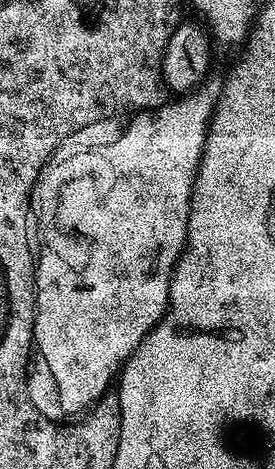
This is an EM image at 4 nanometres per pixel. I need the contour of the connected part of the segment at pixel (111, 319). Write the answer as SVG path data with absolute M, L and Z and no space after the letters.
M215 75L209 76L199 88L190 93L185 93L179 99L169 100L157 109L135 114L128 127L114 140L110 139L105 142L108 146L108 155L112 153L112 159L116 155L116 167L118 171L124 169L124 199L128 203L128 213L124 213L124 225L118 227L118 239L114 237L108 253L106 249L96 249L96 255L92 257L92 265L88 267L86 275L76 281L74 285L68 287L57 287L56 285L47 286L46 292L40 291L36 294L36 322L30 327L31 334L34 336L34 347L40 351L53 381L56 383L56 395L61 409L66 413L81 414L95 406L96 402L113 388L114 382L119 378L120 371L127 361L132 357L132 352L146 339L146 335L155 327L159 321L164 318L168 311L168 296L170 295L172 272L176 270L180 256L183 255L188 243L188 220L190 219L190 203L192 202L192 188L196 185L196 176L200 170L200 161L204 158L204 145L208 142L210 134L210 122L216 114L216 104L220 102L222 92L221 78Z

